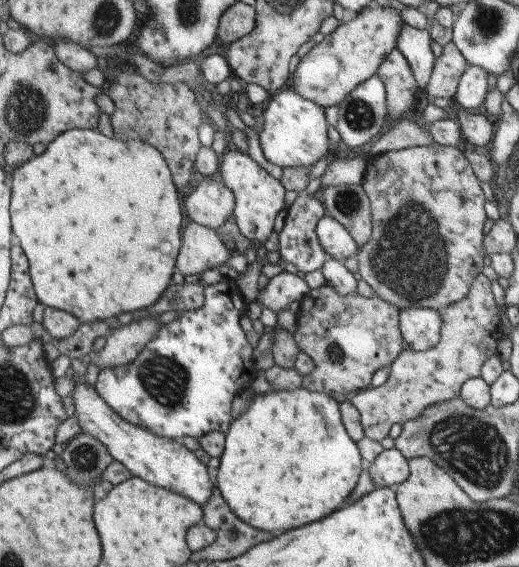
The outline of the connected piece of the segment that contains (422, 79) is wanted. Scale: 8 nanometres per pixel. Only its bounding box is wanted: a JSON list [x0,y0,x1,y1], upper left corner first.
[397,24,432,91]

